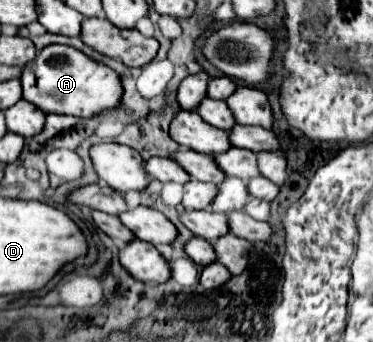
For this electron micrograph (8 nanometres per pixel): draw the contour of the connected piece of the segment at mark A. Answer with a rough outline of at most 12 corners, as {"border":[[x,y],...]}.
{"border":[[50,44],[22,68],[24,100],[94,118],[122,106],[120,76]]}

